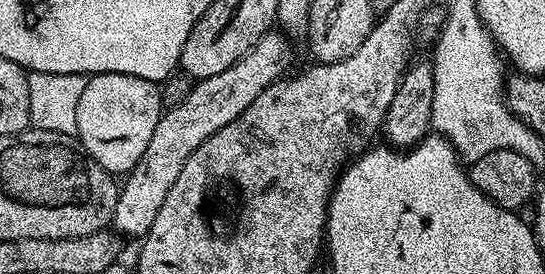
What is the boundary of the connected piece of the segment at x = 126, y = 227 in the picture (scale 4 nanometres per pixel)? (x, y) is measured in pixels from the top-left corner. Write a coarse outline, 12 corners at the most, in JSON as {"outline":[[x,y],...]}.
{"outline":[[285,33],[163,112],[112,225],[145,238],[192,151],[287,72]]}

